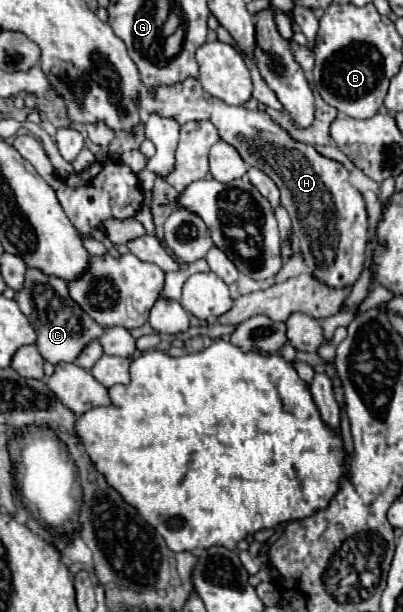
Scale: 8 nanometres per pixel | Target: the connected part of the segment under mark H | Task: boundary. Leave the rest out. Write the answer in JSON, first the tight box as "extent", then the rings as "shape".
{"extent":[139,78,367,288],"shape":[[[197,78],[159,88],[155,96],[143,90],[139,106],[145,112],[173,116],[179,124],[189,120],[211,120],[221,140],[231,144],[245,164],[263,170],[281,190],[281,206],[293,220],[293,236],[313,278],[331,288],[351,288],[363,272],[367,246],[367,210],[359,190],[349,182],[349,172],[341,162],[321,156],[311,144],[297,142],[267,112],[229,106],[209,96]]]}

